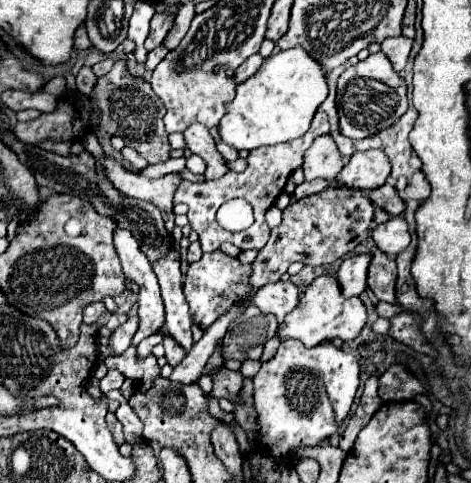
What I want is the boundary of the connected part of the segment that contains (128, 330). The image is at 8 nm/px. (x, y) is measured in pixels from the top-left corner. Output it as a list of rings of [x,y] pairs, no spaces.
[[[129,317],[123,325],[119,325],[111,337],[109,337],[109,349],[115,353],[115,355],[121,355],[129,345],[131,345],[131,339],[137,331],[137,317]]]

